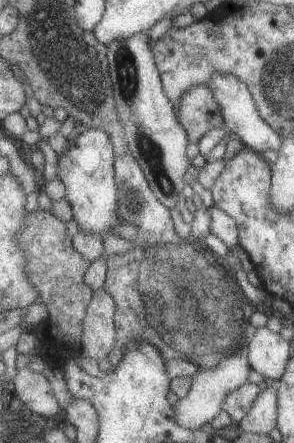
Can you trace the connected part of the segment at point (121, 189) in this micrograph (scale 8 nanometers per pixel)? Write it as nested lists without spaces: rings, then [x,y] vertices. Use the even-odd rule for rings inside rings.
[[[130,151],[116,157],[115,169],[120,218],[124,223],[136,225],[138,233],[127,252],[110,255],[106,261],[108,276],[104,290],[116,301],[114,322],[118,335],[108,359],[111,363],[108,371],[116,370],[123,357],[124,347],[126,350],[135,338],[145,338],[155,344],[167,362],[175,358],[185,358],[201,368],[214,368],[223,358],[247,346],[247,325],[249,317],[256,311],[256,304],[249,301],[244,289],[239,287],[241,281],[237,273],[221,269],[219,263],[213,263],[215,269],[209,267],[209,261],[215,259],[215,253],[207,251],[207,245],[203,241],[191,235],[185,239],[177,237],[170,209],[153,193],[143,168]]]

